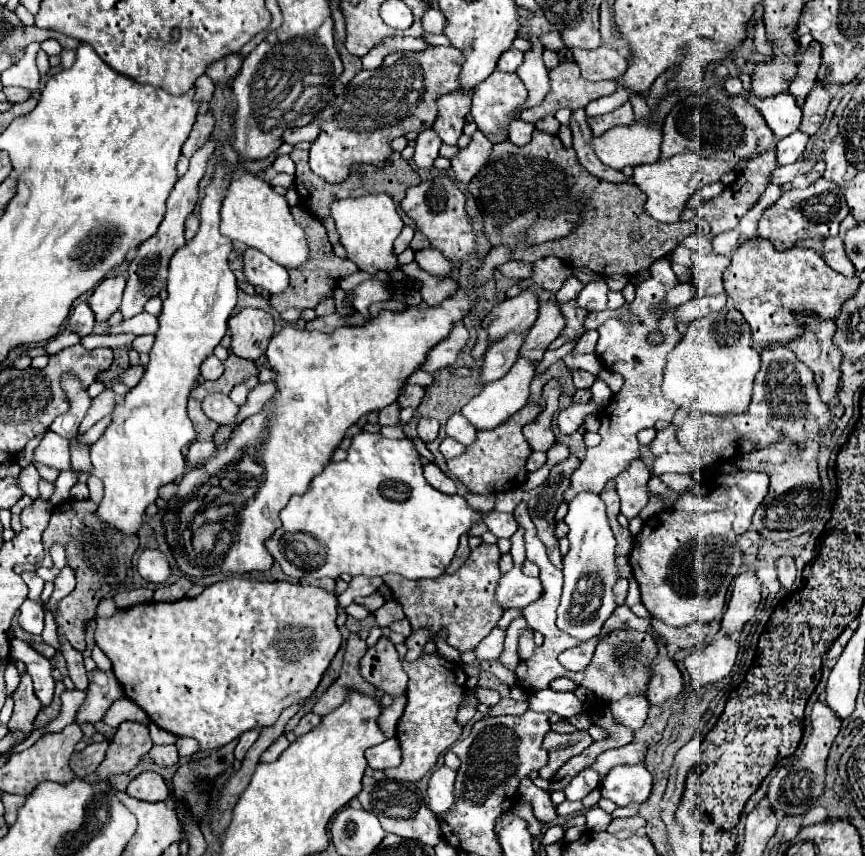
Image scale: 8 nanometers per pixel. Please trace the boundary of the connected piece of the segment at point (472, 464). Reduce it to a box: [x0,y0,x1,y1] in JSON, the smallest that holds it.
[448,404,540,494]

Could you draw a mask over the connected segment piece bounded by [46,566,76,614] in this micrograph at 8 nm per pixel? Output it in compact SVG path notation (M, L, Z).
M66 566L66 568L62 568L62 572L58 574L58 578L54 580L54 584L56 584L56 588L54 588L54 592L52 592L52 596L50 596L50 600L46 602L46 610L48 612L52 612L54 614L54 610L56 610L56 604L64 598L64 596L68 596L72 590L74 590L74 586L76 586L76 580L74 580L74 572Z

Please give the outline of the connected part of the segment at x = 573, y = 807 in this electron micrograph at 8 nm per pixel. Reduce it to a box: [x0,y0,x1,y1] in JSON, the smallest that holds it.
[556,800,586,816]

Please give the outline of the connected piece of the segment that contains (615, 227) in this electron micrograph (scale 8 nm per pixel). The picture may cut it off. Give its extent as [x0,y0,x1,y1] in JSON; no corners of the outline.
[468,130,700,278]

